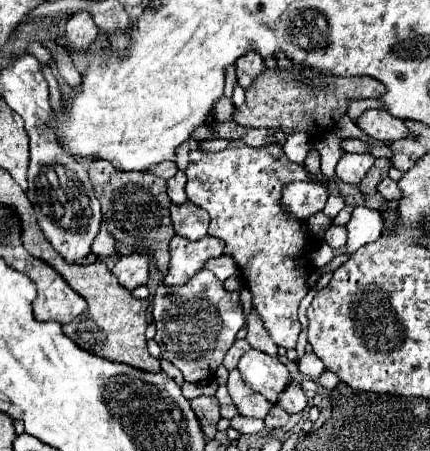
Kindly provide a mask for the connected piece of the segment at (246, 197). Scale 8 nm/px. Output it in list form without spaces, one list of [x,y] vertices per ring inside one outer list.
[[[229,140],[221,152],[191,150],[189,158],[191,164],[185,170],[187,198],[209,212],[209,234],[223,240],[225,254],[237,262],[241,278],[251,290],[253,304],[273,342],[287,350],[295,348],[301,332],[297,308],[309,292],[309,276],[313,272],[319,276],[334,272],[351,257],[351,254],[339,255],[327,266],[315,268],[309,256],[319,246],[319,238],[309,232],[307,222],[291,220],[291,216],[285,214],[281,202],[283,186],[291,182],[311,182],[311,174],[305,164],[291,162],[277,140],[261,148],[251,148],[243,140]]]

